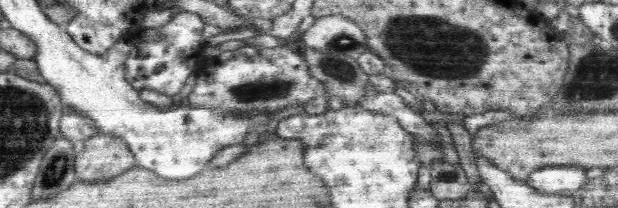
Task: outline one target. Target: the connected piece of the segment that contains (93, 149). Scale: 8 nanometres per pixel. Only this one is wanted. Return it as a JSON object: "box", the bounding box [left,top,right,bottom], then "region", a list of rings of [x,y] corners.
{"box":[76,134,134,181],"region":[[[97,134],[86,140],[76,154],[78,181],[112,179],[134,167],[132,152],[124,140],[106,134]]]}

